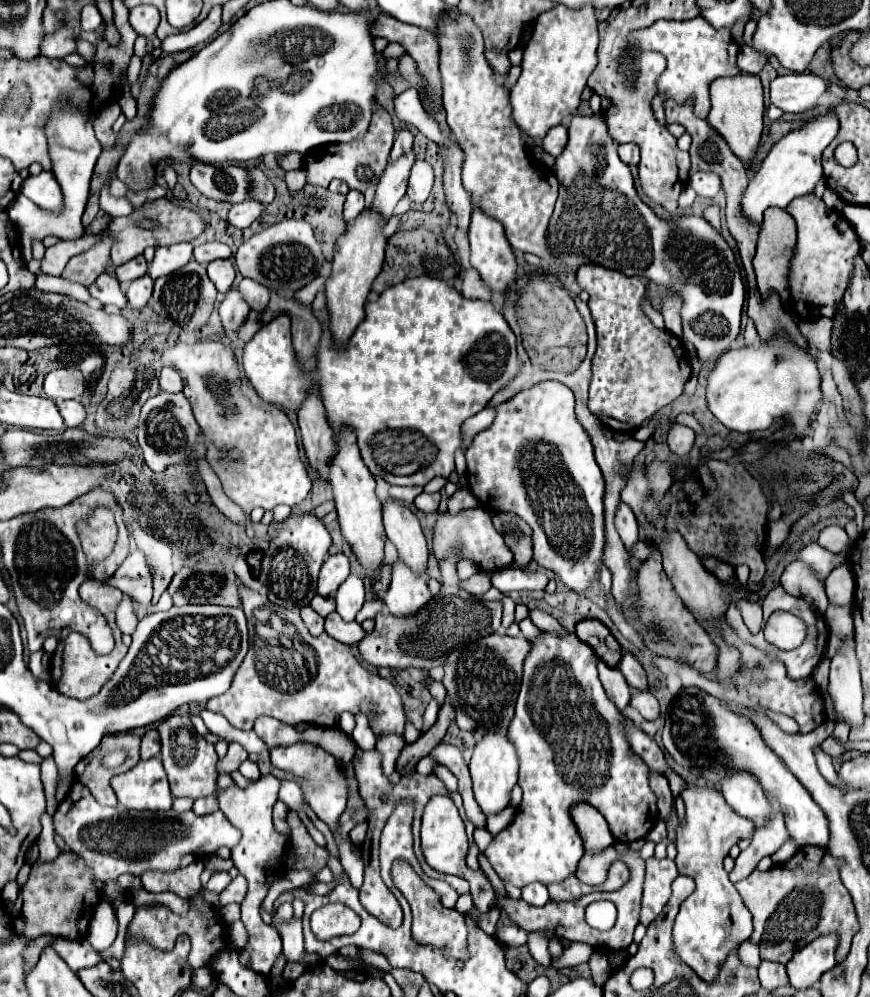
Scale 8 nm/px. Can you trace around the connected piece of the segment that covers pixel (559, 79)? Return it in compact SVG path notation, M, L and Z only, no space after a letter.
M556 5L536 19L534 33L524 47L522 75L510 91L512 121L520 133L542 141L550 127L560 125L564 117L576 113L588 75L596 67L596 47L598 21L590 5L582 9Z

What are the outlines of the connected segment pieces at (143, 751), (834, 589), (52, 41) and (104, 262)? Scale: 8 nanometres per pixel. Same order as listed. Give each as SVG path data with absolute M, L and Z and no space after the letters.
M150 729L144 733L142 737L142 747L140 747L140 759L152 759L160 755L160 735L156 729Z
M846 565L836 567L828 577L826 577L826 595L832 605L844 607L852 603L854 597L854 577Z
M64 23L62 29L52 33L52 37L46 37L42 43L42 55L50 59L62 59L66 55L76 53L76 39L70 31L70 27Z
M104 229L100 235L102 235L102 239L98 243L94 243L82 255L76 255L76 257L70 259L70 263L66 265L66 269L62 273L64 279L78 281L82 285L92 285L98 275L102 275L102 273L114 273L116 267L112 265L108 253L110 253L110 249L112 249L112 245L116 241L114 241L112 233L108 233L108 229Z

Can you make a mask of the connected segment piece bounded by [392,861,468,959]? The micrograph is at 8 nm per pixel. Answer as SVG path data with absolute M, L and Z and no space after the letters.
M398 861L396 865L392 865L392 879L394 879L396 889L408 899L408 903L412 907L412 915L414 915L412 935L414 935L414 939L418 943L424 943L424 945L446 947L448 957L456 957L456 959L468 957L468 953L466 953L468 925L464 921L464 915L455 912L455 909L443 907L436 891L428 889L428 885L418 877L418 873L406 861Z

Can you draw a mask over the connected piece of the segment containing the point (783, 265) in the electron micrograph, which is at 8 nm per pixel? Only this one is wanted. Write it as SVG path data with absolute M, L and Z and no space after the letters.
M766 209L764 211L764 221L760 225L758 233L758 247L754 255L754 269L756 269L756 279L758 279L758 289L762 297L768 297L770 291L776 291L782 301L790 297L788 291L788 263L794 255L794 245L796 245L796 225L794 219L784 211L784 209Z

